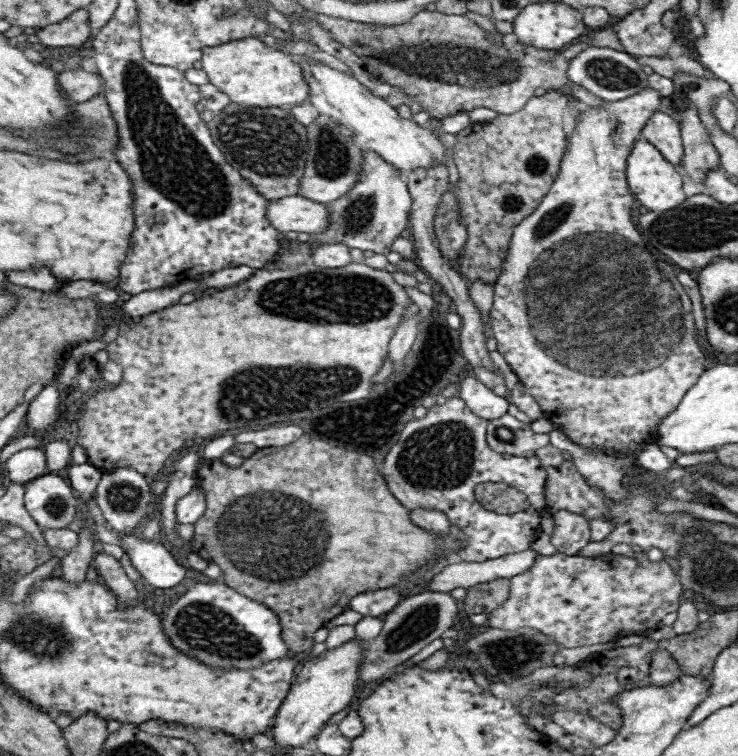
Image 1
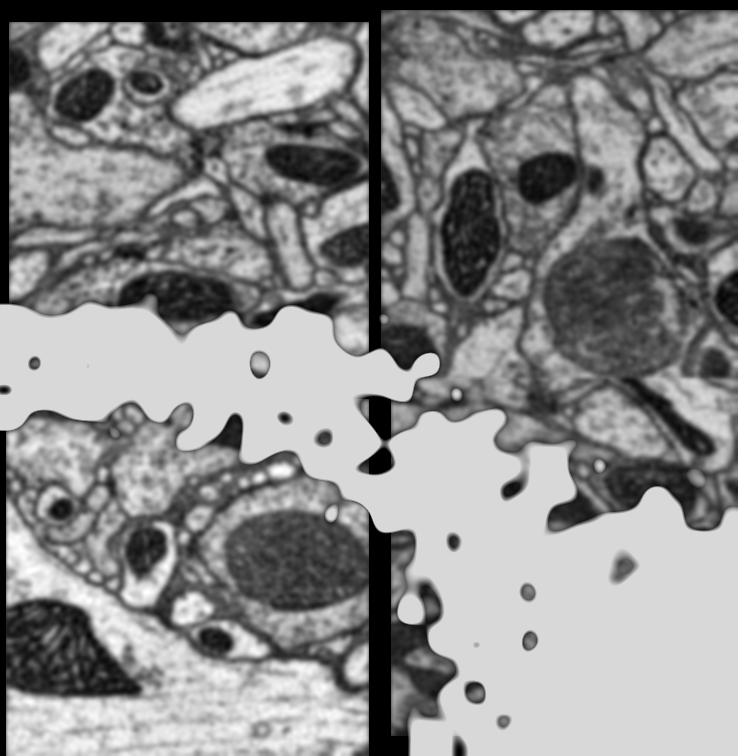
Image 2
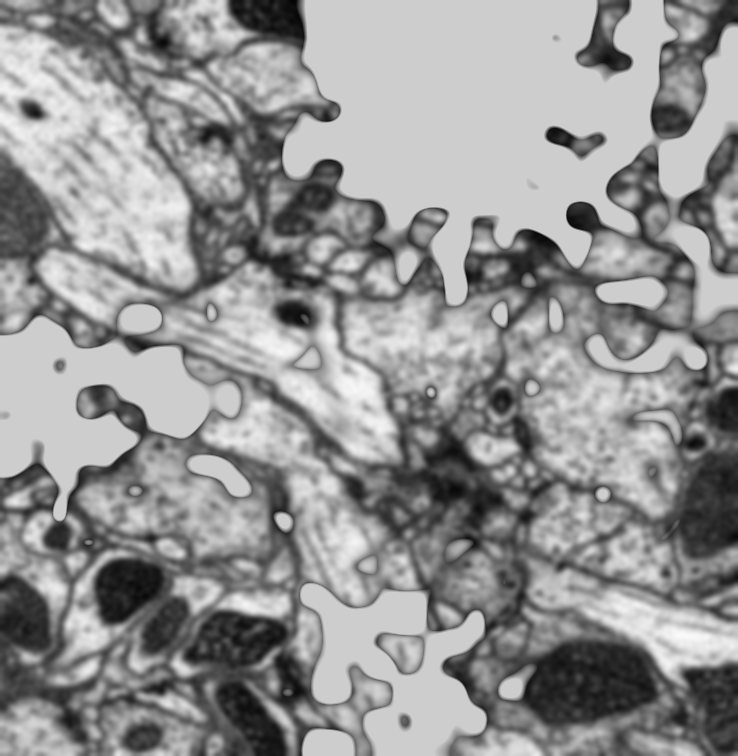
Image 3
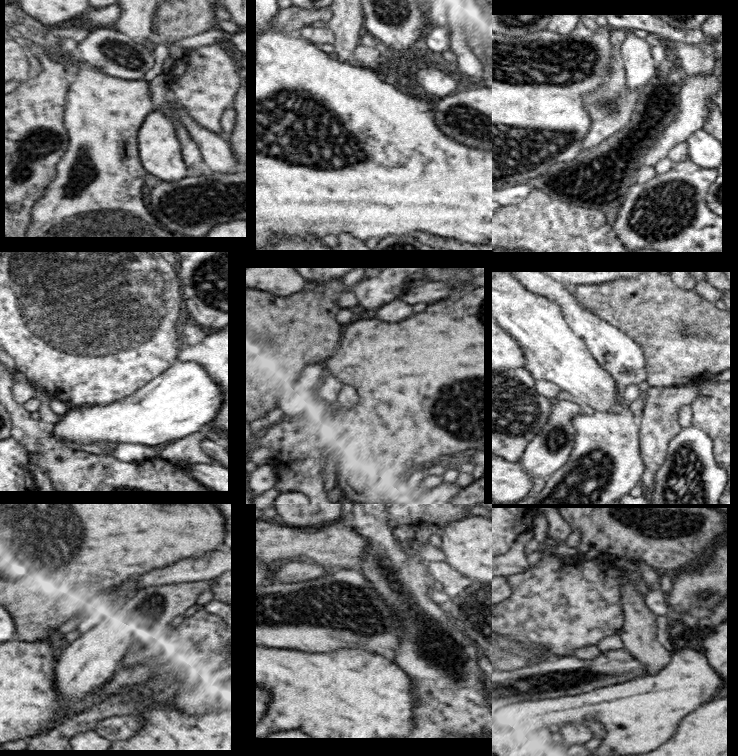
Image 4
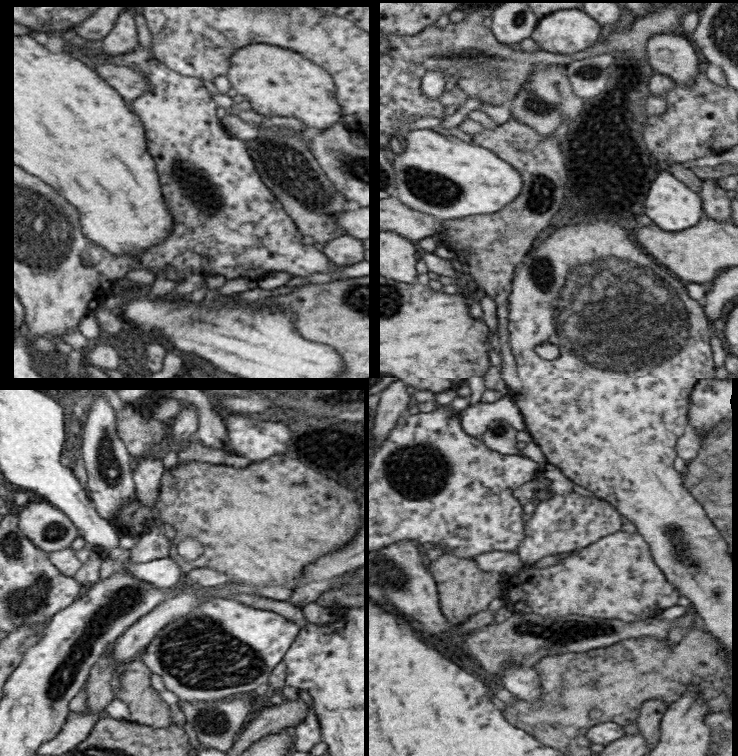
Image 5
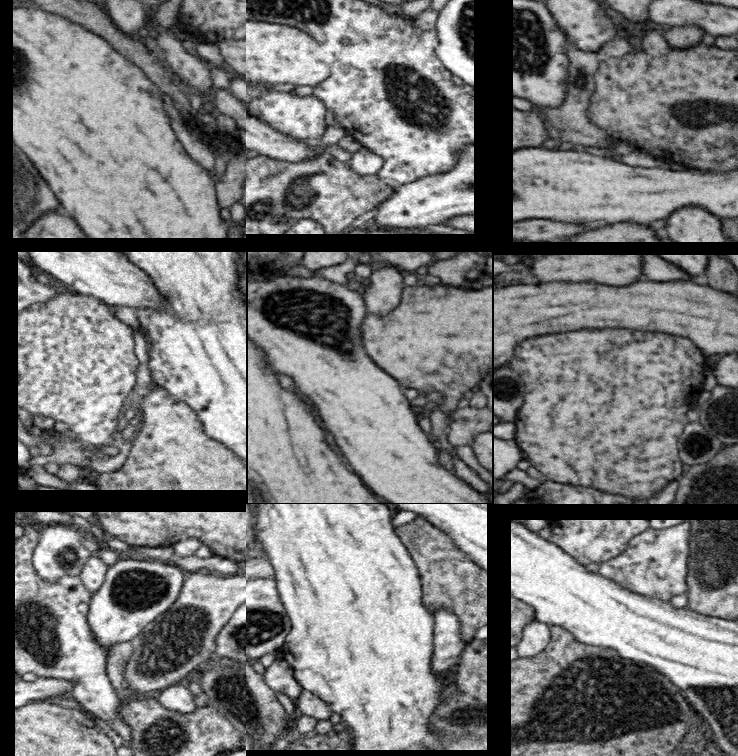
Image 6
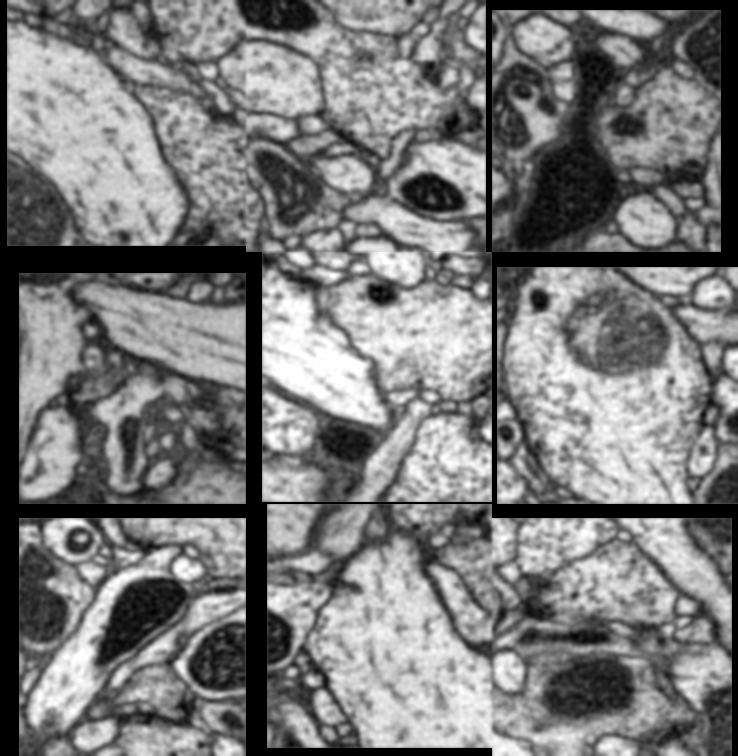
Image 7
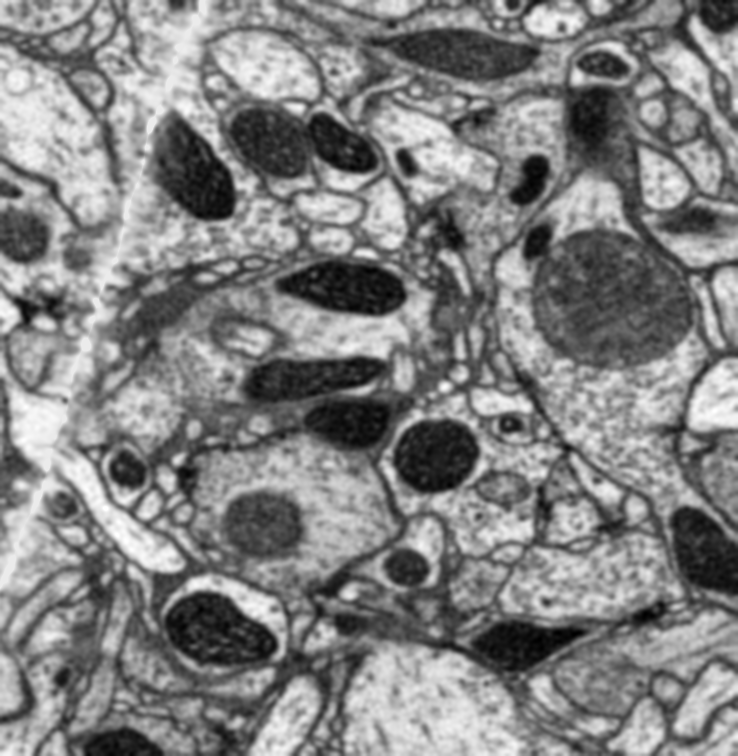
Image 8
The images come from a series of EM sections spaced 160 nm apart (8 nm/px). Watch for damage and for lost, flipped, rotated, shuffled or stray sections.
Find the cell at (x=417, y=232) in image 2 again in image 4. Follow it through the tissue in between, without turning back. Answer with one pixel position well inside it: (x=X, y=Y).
(x=639, y=67)

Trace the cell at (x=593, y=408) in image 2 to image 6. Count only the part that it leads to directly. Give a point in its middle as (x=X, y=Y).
(x=250, y=52)

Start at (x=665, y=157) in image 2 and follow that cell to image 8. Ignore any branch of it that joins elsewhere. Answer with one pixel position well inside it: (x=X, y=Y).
(x=663, y=185)

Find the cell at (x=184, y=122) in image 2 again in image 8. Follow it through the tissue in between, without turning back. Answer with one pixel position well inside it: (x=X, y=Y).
(x=736, y=393)

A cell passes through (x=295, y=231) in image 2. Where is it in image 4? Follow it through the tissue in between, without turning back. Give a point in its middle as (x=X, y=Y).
(x=639, y=632)

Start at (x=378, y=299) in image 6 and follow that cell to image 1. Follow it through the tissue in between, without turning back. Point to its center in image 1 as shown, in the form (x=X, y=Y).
(x=375, y=212)

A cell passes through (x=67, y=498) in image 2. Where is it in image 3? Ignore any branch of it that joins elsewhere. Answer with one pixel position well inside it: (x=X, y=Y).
(x=50, y=533)

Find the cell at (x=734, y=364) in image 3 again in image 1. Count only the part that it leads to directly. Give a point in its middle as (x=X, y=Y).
(x=735, y=296)

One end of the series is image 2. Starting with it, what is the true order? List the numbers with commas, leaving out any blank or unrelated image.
2, 4, 1, 8, 5, 7, 3, 6

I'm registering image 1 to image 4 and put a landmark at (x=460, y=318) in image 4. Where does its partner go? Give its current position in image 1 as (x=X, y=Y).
(x=229, y=307)

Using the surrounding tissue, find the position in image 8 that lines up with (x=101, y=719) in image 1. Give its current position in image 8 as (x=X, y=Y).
(x=104, y=710)

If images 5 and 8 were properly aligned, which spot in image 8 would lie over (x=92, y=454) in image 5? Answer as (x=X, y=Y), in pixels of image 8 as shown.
(x=100, y=434)

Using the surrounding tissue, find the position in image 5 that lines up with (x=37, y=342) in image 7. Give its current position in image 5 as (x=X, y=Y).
(x=33, y=327)

